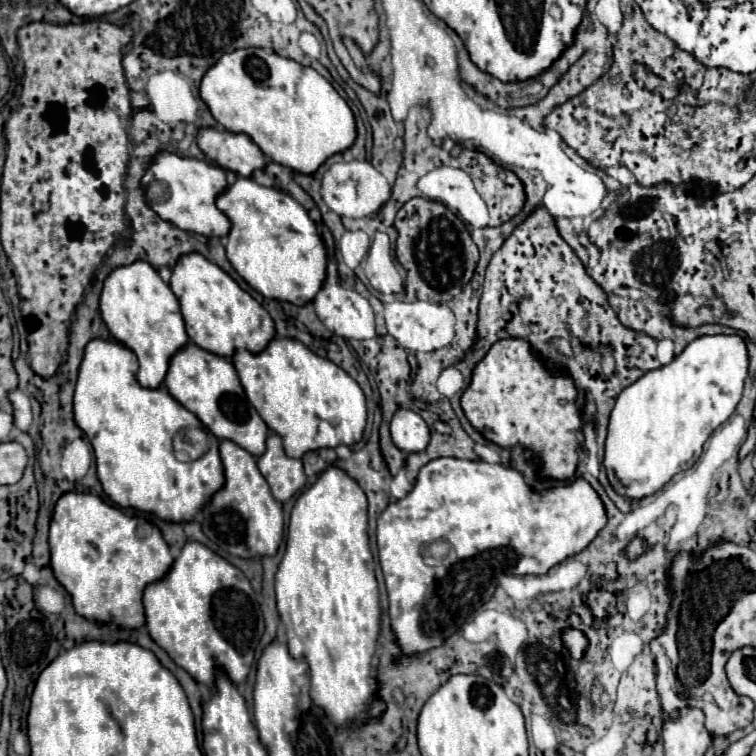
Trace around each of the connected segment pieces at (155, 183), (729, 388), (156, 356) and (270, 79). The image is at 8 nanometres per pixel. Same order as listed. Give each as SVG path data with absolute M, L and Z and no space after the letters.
M170 151L156 153L142 177L144 201L160 219L204 237L224 237L230 229L228 217L214 205L216 195L224 191L224 187L226 175L218 165L194 157L180 157Z
M714 335L694 339L672 363L648 371L636 383L626 387L612 409L604 467L612 489L630 499L644 499L662 489L676 473L690 469L702 453L702 445L712 435L712 431L722 425L736 409L744 379L748 377L748 355L742 337L738 335Z
M134 261L130 265L116 267L104 281L100 295L102 319L108 325L112 337L132 349L138 357L138 381L144 387L160 387L168 371L168 359L188 343L188 335L178 307L178 299L162 281L158 271L148 261Z
M260 47L224 53L204 73L200 97L226 131L248 135L270 161L298 173L314 173L328 157L348 149L356 139L350 107L322 75Z

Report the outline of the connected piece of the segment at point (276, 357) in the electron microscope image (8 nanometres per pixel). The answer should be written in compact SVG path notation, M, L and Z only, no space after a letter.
M274 337L260 353L238 349L232 355L232 363L238 371L248 401L256 407L264 423L282 437L284 451L290 457L300 459L306 451L314 451L320 447L336 447L340 443L352 445L362 439L364 425L366 425L366 399L360 385L344 369L340 369L338 365L334 365L324 357L318 357L298 339Z

